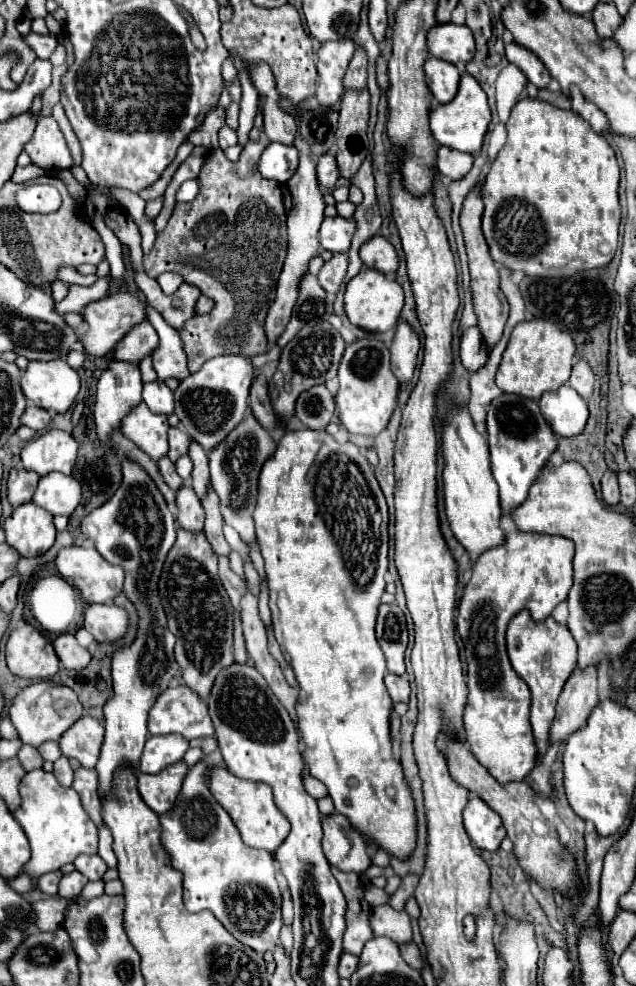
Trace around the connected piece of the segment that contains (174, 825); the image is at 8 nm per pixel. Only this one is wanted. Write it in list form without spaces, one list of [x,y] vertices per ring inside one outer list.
[[[198,761],[196,767],[188,769],[176,805],[160,815],[160,841],[170,855],[172,867],[184,877],[186,909],[192,913],[202,909],[212,911],[240,943],[264,953],[276,947],[282,927],[282,895],[276,881],[274,857],[244,845],[230,815],[216,803],[208,789],[208,769],[206,761]]]

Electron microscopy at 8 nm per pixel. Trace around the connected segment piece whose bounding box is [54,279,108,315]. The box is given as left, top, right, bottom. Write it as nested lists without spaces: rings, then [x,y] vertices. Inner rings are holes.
[[[100,279],[100,283],[94,283],[92,287],[80,287],[80,285],[70,285],[70,291],[68,295],[56,303],[56,313],[64,315],[64,313],[70,313],[70,311],[82,311],[86,303],[90,301],[96,301],[96,299],[102,299],[104,295],[108,293],[108,281],[106,279]]]

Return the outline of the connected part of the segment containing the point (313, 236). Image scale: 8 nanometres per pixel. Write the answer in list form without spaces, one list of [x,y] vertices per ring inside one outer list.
[[[296,139],[294,145],[298,147],[300,151],[300,165],[298,165],[298,171],[294,173],[294,177],[286,183],[290,195],[292,195],[292,209],[288,213],[288,255],[286,255],[286,261],[284,261],[284,269],[280,273],[280,279],[278,279],[278,289],[276,289],[276,299],[268,311],[268,317],[266,317],[266,323],[264,323],[264,329],[266,329],[266,337],[268,337],[268,343],[274,345],[276,339],[284,333],[288,321],[290,321],[290,313],[296,305],[296,299],[298,299],[298,285],[302,281],[302,277],[306,275],[308,271],[308,263],[310,259],[314,259],[318,253],[320,253],[320,241],[318,241],[318,229],[320,229],[320,223],[324,219],[324,201],[322,201],[322,191],[318,187],[318,181],[316,181],[316,165],[310,157],[310,147],[304,139]]]

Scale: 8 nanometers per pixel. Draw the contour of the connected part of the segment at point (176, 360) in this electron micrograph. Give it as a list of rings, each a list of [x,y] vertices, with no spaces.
[[[146,305],[146,315],[160,337],[160,345],[152,353],[158,379],[162,379],[162,381],[168,377],[174,377],[180,381],[186,379],[190,375],[190,371],[186,367],[186,353],[182,347],[180,333],[174,327],[166,325],[162,315],[156,309],[150,309],[150,305]]]

